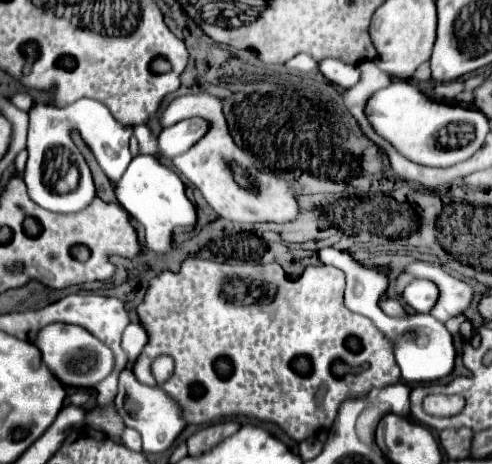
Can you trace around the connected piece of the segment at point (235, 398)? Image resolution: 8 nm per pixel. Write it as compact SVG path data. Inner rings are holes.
M186 259L178 273L162 271L156 275L148 285L144 301L136 307L140 325L148 333L148 343L132 371L140 383L154 387L156 381L150 373L150 363L158 355L172 355L176 369L162 389L180 405L186 423L208 423L224 415L248 415L260 421L272 421L294 441L304 441L332 425L338 405L344 399L360 397L374 387L386 387L400 381L392 343L388 343L372 321L346 309L344 287L344 273L328 265L306 267L298 279L286 279L278 263L226 265L206 259ZM298 357L308 359L306 375L298 375L294 367ZM336 361L352 367L352 373L342 377L334 375L332 365ZM362 365L368 365L368 369L354 373L354 369ZM320 385L326 385L326 395L324 401L316 405L314 395Z

